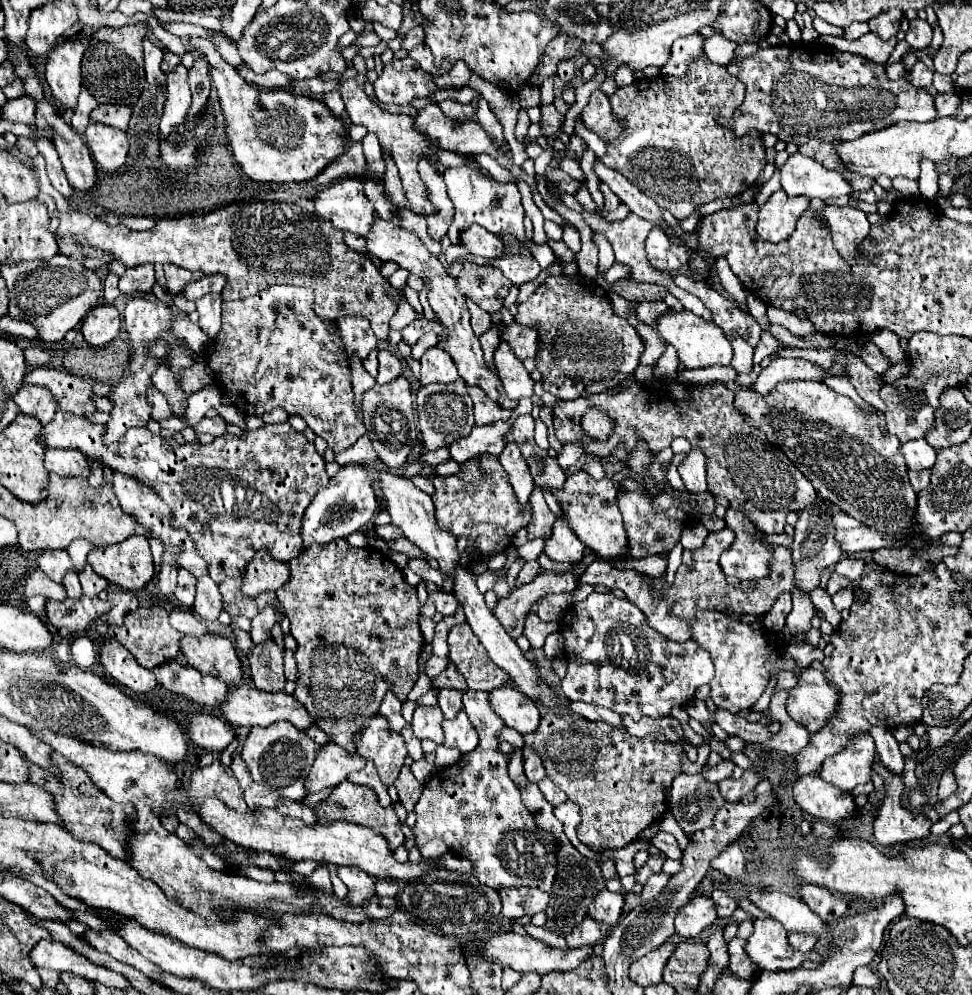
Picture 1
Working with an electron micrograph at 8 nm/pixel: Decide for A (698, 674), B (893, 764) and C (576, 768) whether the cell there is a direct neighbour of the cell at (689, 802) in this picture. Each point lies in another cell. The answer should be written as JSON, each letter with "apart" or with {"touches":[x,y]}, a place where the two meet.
{"A":"apart","B":"apart","C":{"touches":[673,779]}}

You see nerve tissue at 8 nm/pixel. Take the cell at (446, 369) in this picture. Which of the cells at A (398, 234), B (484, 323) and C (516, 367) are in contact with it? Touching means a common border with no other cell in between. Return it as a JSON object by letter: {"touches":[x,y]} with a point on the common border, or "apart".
{"A":{"touches":[452,359]},"B":"apart","C":"apart"}

